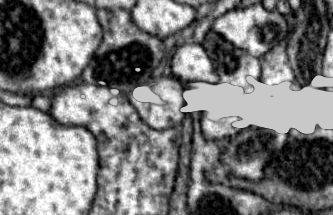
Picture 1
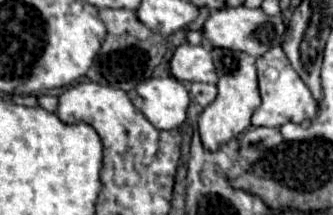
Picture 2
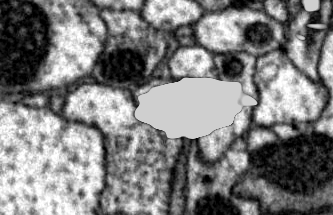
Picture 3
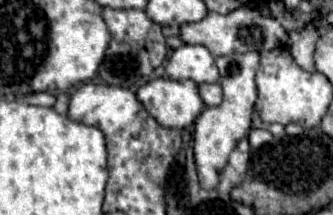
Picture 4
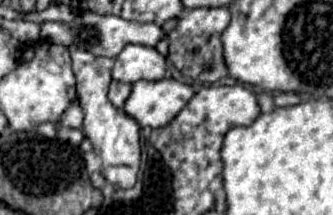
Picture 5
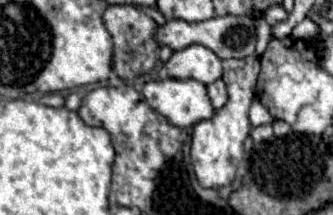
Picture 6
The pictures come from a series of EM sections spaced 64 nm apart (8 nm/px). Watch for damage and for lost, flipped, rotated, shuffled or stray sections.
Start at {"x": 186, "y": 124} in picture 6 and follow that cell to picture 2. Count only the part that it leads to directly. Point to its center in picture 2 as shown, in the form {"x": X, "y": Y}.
{"x": 165, "y": 101}

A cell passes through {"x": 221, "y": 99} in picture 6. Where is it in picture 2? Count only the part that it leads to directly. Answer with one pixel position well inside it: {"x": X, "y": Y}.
{"x": 204, "y": 94}

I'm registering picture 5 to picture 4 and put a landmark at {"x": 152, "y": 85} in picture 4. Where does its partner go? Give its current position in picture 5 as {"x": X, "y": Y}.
{"x": 180, "y": 85}

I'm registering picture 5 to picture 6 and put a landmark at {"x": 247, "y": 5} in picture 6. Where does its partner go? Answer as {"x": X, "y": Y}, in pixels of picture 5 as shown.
{"x": 85, "y": 5}

